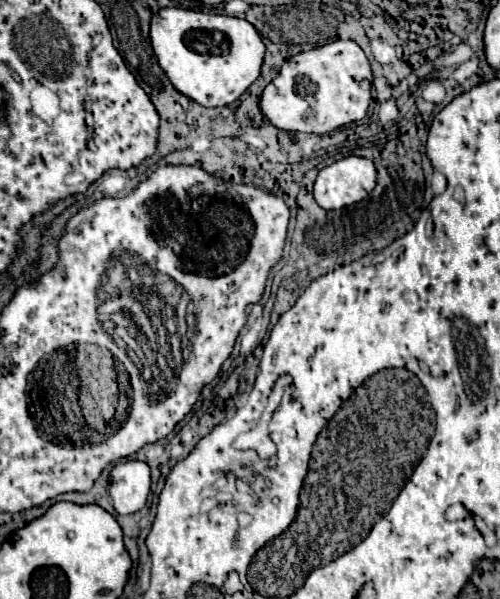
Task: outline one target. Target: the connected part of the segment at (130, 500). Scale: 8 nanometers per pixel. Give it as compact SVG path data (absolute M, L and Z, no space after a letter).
M144 461L118 463L110 473L110 497L120 515L132 515L146 505L150 493L150 467Z

